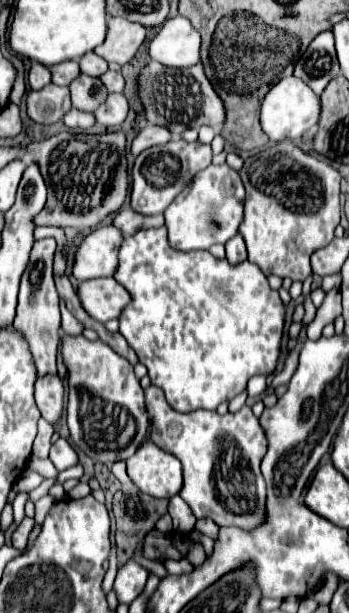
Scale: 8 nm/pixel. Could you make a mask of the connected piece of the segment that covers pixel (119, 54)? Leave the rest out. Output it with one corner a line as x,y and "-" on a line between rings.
108,17
108,33
106,41
94,49
96,55
106,59
108,63
114,61
118,65
126,65
146,37
146,29
138,23
130,23
122,17

